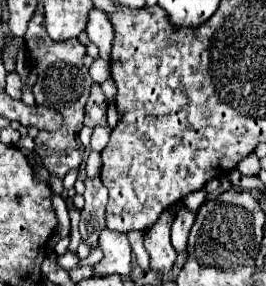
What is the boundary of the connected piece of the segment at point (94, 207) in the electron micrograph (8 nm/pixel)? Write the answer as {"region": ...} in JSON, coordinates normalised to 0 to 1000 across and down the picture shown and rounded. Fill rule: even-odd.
{"region":[[[327,619],[320,626],[320,724],[305,738],[297,808],[305,836],[342,857],[342,871],[365,857],[372,815],[395,794],[395,717],[402,717],[402,654],[372,619]]]}

